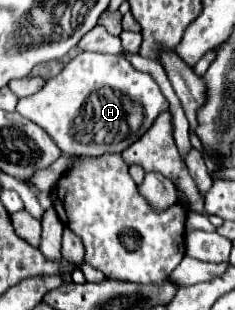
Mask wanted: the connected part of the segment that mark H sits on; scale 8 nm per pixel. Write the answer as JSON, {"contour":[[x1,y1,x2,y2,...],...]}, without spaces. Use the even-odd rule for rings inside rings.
{"contour":[[81,52,57,76,47,80,43,90,21,98,17,104,21,116,39,124,61,152,71,156,123,152,137,142,167,108,169,102,149,74,135,70,125,56,99,52]]}

